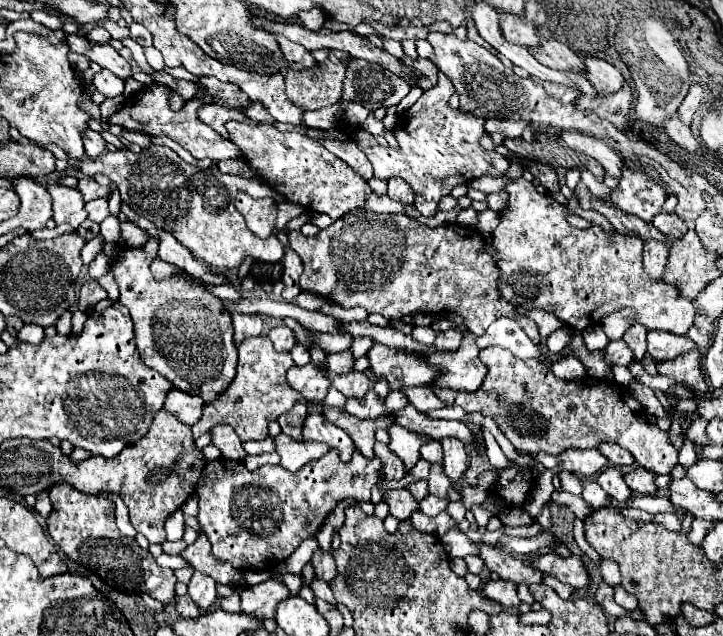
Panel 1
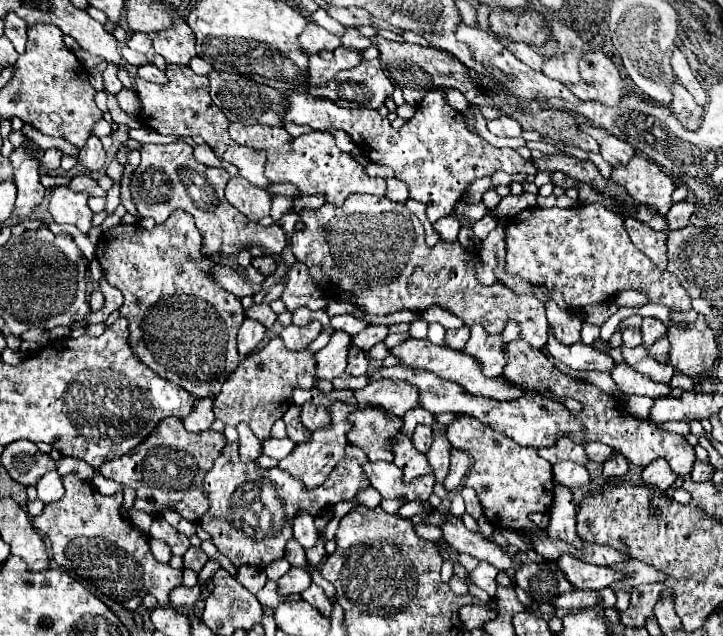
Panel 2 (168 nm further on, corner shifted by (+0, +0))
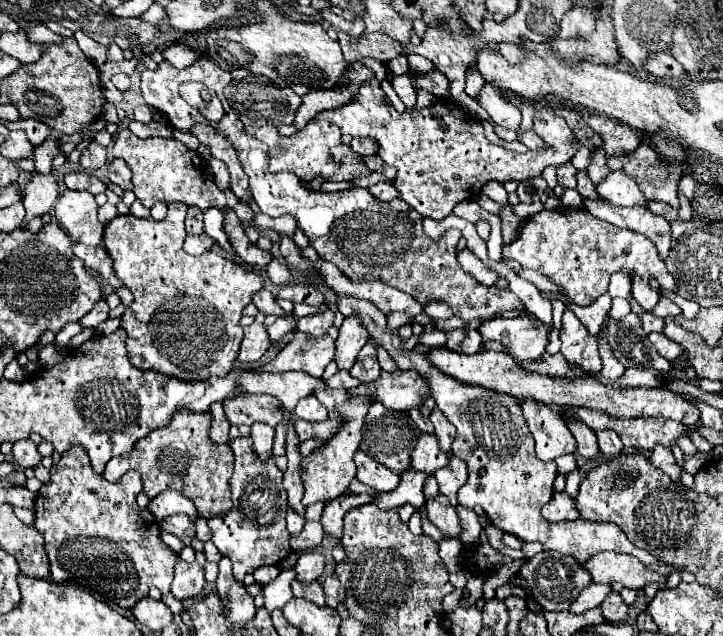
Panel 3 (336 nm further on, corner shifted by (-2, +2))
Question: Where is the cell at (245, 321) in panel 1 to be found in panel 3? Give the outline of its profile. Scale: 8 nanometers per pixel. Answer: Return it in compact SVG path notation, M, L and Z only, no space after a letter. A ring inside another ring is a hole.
M261 322L245 326L245 336L241 342L239 360L241 362L255 362L267 352L269 346L271 346L271 340L269 340L269 334Z

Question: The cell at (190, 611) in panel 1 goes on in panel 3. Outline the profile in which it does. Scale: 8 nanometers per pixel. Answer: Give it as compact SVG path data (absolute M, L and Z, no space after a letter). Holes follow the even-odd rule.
M179 562L175 566L175 578L171 582L171 594L177 598L177 600L187 600L187 598L195 598L203 592L203 568L193 562L193 564L187 564L187 562Z

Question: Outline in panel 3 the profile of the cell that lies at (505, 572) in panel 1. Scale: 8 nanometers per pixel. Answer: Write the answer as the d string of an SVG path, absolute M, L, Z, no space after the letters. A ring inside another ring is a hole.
M441 494L435 500L427 500L427 518L447 536L451 538L459 538L461 534L461 524L459 518L455 514L455 508L451 506L451 502L447 498L443 498Z

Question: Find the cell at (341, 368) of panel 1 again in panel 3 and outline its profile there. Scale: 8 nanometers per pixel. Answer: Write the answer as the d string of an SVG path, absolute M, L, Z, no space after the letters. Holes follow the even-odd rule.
M367 342L361 348L361 352L357 356L357 362L353 364L353 368L349 372L351 372L351 376L359 378L361 382L373 382L381 374L381 366L379 366L377 350L375 350L373 342Z

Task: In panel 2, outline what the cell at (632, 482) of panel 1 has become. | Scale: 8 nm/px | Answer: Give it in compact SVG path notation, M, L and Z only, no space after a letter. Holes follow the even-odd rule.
M657 458L649 466L645 466L643 480L645 480L645 484L657 486L663 492L663 490L667 490L677 480L677 474L673 474L671 466L663 458Z

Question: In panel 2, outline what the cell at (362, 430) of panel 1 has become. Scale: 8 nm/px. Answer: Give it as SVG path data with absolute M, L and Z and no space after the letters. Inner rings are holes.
M367 408L349 414L349 420L353 422L353 430L347 434L347 438L353 446L359 446L373 462L393 462L391 438L401 434L403 418L395 414L385 414L383 410Z

